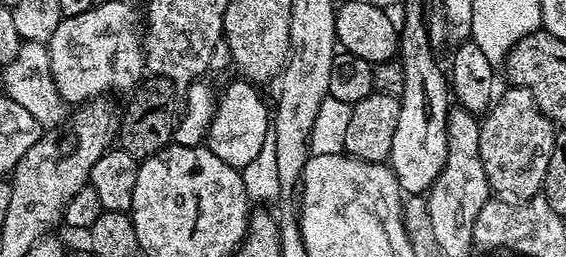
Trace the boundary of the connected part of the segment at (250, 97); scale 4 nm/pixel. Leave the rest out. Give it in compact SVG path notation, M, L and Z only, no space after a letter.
M235 79L217 98L215 114L208 127L205 144L227 166L241 170L256 158L264 137L270 132L270 109L251 82Z

